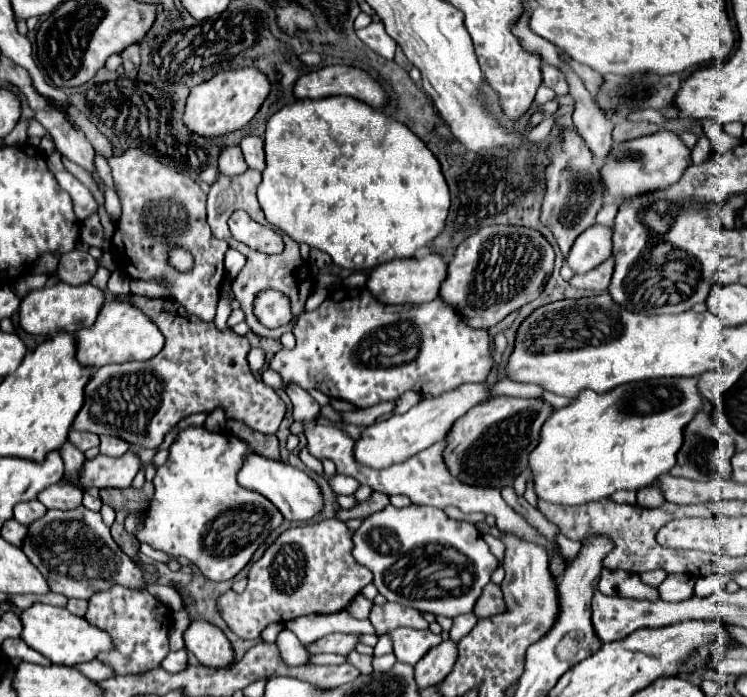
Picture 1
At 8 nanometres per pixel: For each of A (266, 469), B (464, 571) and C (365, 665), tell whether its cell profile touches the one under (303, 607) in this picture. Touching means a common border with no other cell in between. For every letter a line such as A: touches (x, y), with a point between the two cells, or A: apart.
A: touches (301, 523)
B: touches (357, 561)
C: apart

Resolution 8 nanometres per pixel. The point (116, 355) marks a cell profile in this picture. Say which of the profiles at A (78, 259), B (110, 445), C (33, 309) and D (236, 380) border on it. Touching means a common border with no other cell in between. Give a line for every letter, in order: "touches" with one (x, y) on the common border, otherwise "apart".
A: apart
B: apart
C: touches (94, 320)
D: touches (159, 330)

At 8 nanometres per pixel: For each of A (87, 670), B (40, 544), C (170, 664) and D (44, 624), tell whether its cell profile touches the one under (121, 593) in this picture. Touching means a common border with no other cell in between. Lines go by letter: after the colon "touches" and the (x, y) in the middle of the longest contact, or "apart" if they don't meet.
A: touches (105, 665)
B: touches (115, 584)
C: touches (165, 657)
D: touches (102, 631)

